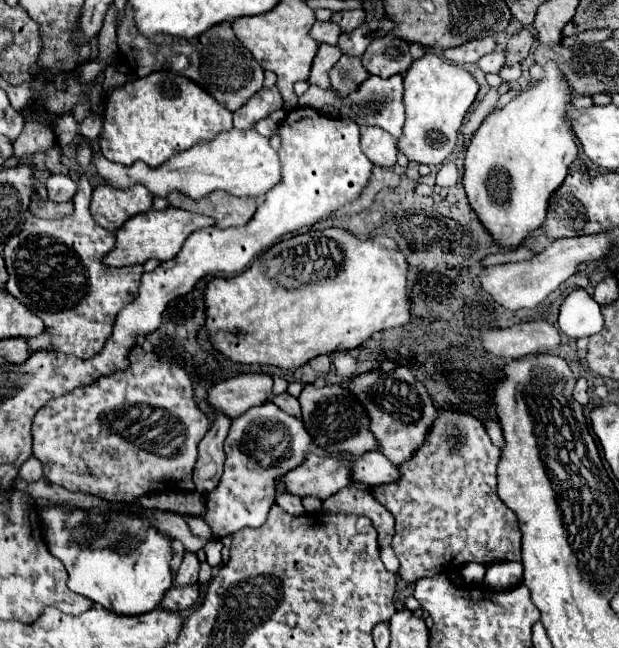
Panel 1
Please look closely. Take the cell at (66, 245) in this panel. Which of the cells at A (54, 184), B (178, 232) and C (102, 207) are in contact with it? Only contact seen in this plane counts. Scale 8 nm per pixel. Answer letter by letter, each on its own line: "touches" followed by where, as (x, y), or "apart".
A: touches (78, 188)
B: touches (117, 266)
C: touches (93, 218)

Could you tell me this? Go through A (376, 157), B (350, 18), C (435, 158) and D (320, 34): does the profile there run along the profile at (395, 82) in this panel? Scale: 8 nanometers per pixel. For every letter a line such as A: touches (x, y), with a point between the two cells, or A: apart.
A: touches (381, 129)
B: apart
C: touches (404, 107)
D: apart

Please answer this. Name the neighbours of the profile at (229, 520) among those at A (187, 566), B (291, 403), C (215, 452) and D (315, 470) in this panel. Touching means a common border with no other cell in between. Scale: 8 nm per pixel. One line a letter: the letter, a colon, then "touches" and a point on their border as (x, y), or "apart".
A: apart
B: touches (284, 411)
C: touches (224, 459)
D: touches (304, 459)

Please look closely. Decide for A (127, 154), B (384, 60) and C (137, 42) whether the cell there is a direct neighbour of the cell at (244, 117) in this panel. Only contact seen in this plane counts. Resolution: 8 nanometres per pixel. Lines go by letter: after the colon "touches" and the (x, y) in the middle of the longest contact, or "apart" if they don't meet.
A: touches (232, 120)
B: apart
C: touches (247, 101)

